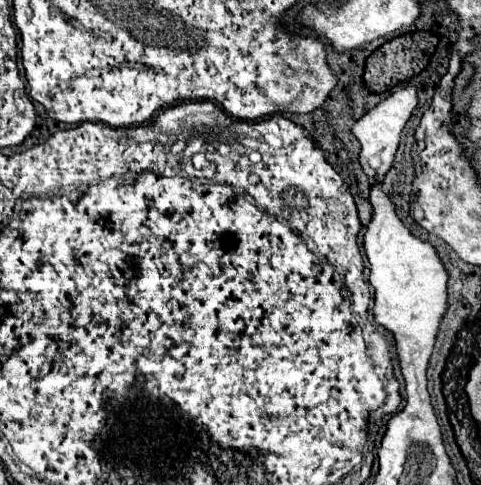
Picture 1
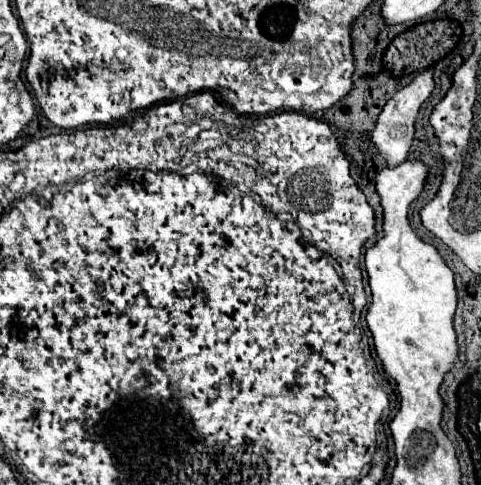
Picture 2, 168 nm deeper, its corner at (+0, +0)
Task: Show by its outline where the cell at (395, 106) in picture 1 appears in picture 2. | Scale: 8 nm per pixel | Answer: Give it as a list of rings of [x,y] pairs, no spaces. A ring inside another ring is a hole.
[[[421,71],[409,85],[405,85],[403,89],[399,89],[381,109],[377,121],[375,121],[375,129],[371,133],[371,141],[375,143],[379,155],[385,159],[387,167],[399,165],[407,159],[409,147],[411,147],[411,139],[413,139],[413,123],[415,117],[419,113],[421,103],[431,95],[433,91],[433,73],[431,71]]]

